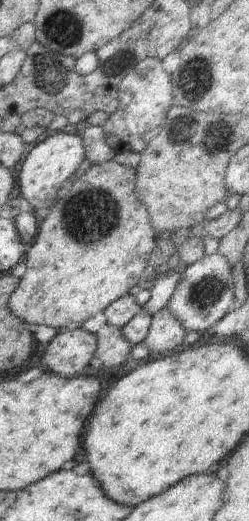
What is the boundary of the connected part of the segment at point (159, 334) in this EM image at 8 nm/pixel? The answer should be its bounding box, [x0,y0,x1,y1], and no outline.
[144,307,186,356]

